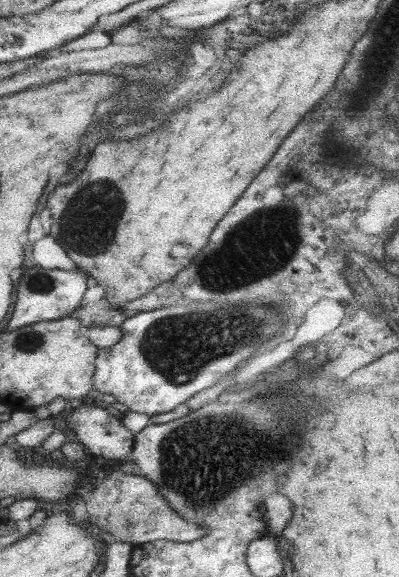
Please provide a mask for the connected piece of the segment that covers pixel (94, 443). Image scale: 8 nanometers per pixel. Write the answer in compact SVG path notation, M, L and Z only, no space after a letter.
M72 403L65 414L66 431L74 434L76 441L89 449L92 455L105 460L128 459L134 435L105 409Z

